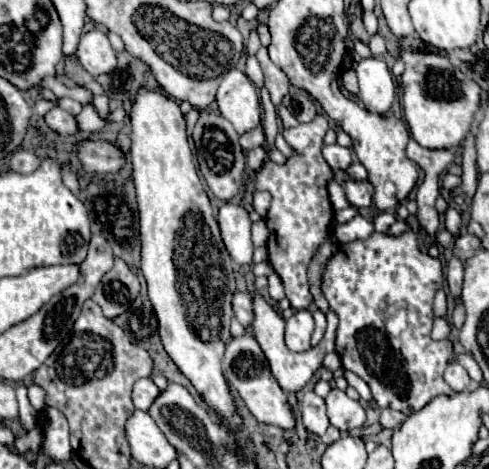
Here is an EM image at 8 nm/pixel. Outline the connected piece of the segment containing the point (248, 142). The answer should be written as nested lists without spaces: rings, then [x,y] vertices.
[[[260,122],[254,130],[246,132],[240,136],[240,146],[250,150],[250,148],[256,148],[256,146],[264,146],[264,122]]]

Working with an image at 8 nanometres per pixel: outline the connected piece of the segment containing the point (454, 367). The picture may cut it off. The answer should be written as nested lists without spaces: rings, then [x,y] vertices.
[[[452,360],[452,362],[448,364],[448,368],[446,368],[446,372],[444,372],[444,380],[446,380],[446,384],[448,384],[452,390],[456,390],[456,392],[466,390],[468,384],[470,384],[470,376],[468,376],[466,368],[462,368],[456,360]]]

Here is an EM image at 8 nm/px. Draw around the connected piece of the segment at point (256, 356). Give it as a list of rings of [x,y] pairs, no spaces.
[[[244,334],[242,338],[232,338],[228,342],[226,354],[224,354],[224,376],[230,382],[230,386],[234,386],[238,390],[238,394],[242,396],[248,410],[252,412],[252,416],[258,422],[274,424],[284,430],[292,430],[296,426],[296,414],[294,414],[292,406],[288,404],[288,394],[280,388],[280,384],[272,376],[272,372],[268,368],[268,360],[262,354],[262,350],[252,334]]]

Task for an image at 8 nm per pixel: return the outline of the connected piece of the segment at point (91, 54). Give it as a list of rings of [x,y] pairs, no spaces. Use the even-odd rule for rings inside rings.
[[[90,30],[80,38],[76,60],[88,74],[100,76],[114,70],[116,52],[112,50],[108,36],[102,30]]]

